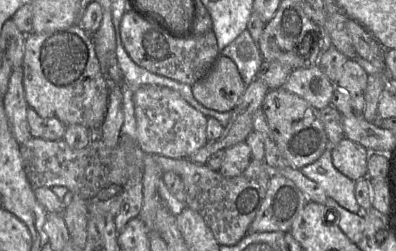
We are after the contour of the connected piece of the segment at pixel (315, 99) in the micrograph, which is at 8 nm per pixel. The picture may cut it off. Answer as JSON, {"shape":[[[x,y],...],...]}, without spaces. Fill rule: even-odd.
{"shape":[[[315,64],[308,68],[293,69],[282,89],[298,95],[320,110],[330,105],[336,85]]]}

